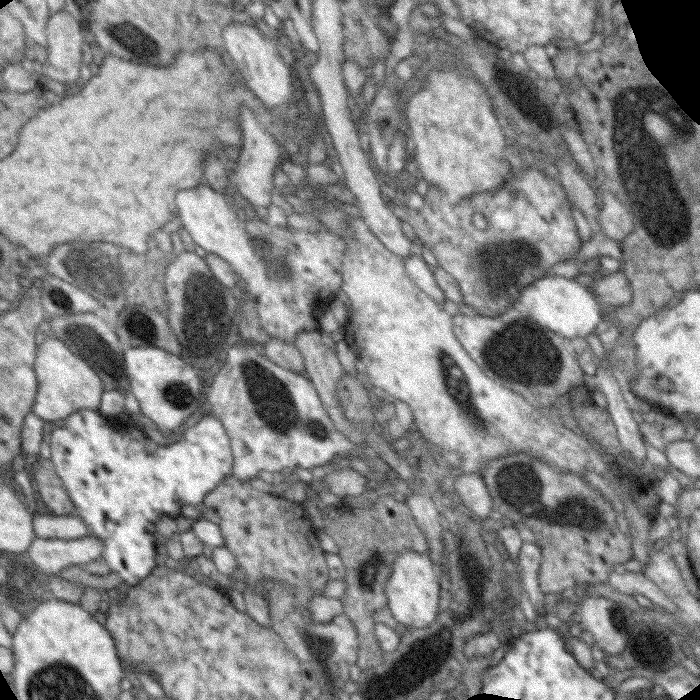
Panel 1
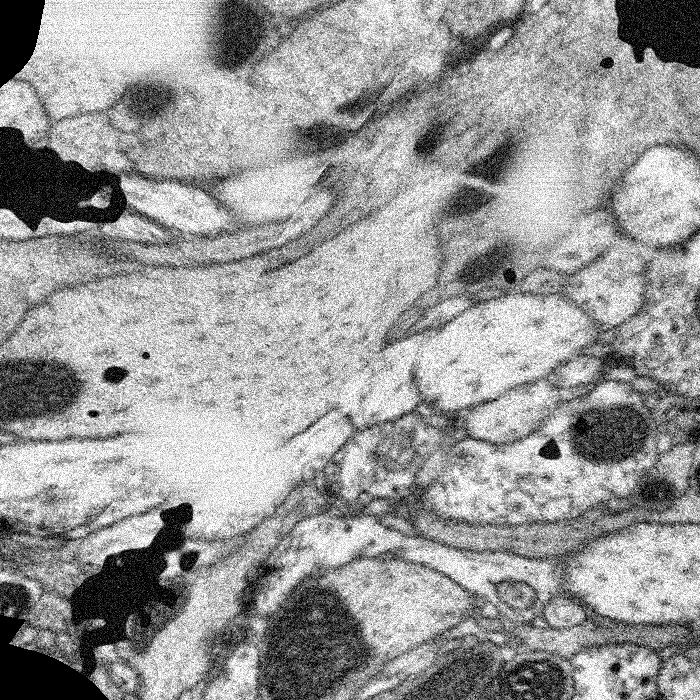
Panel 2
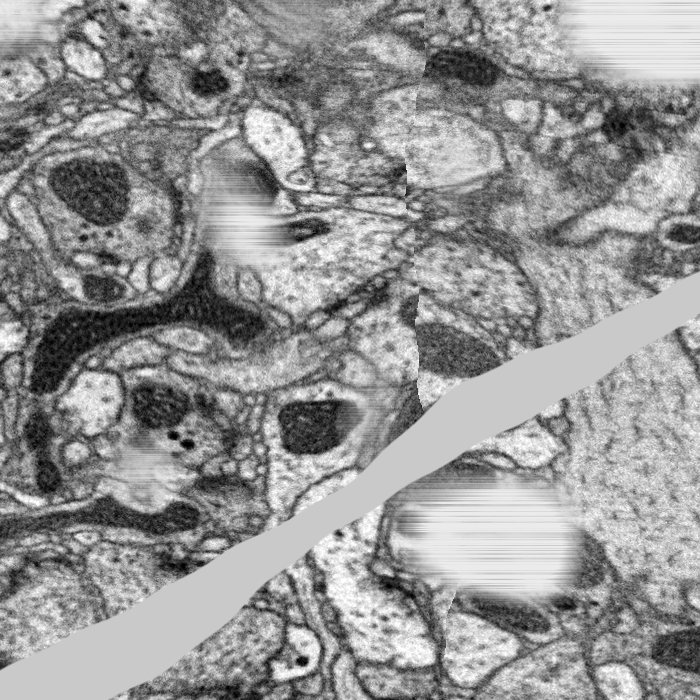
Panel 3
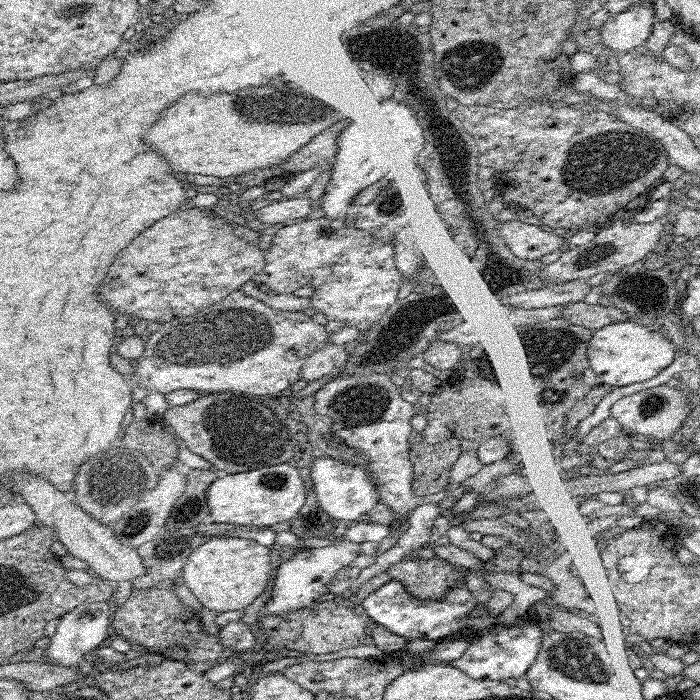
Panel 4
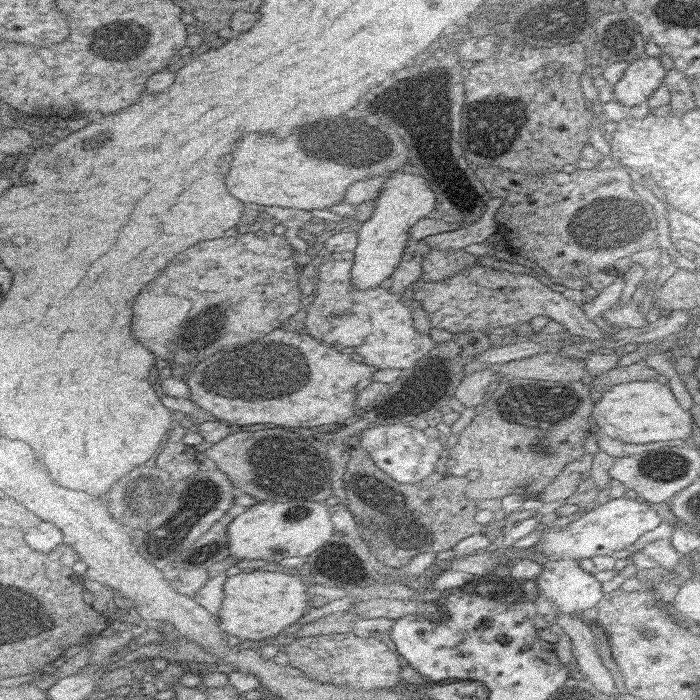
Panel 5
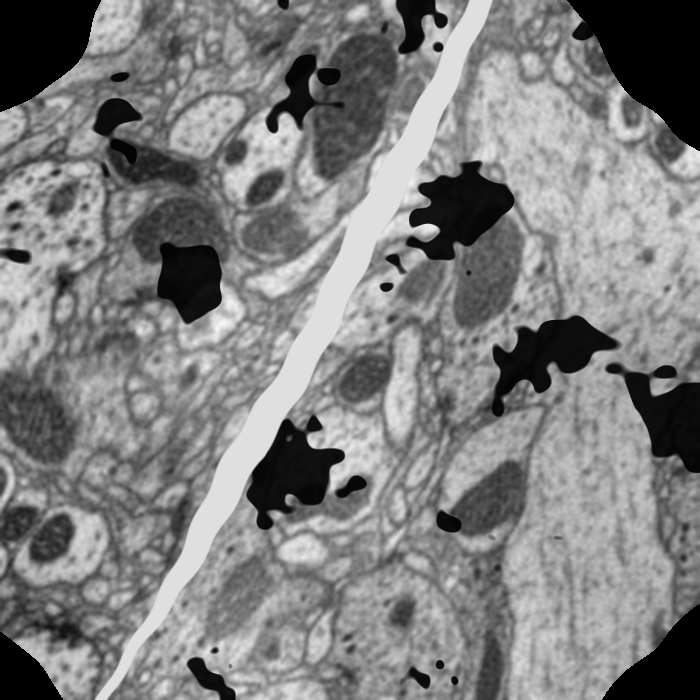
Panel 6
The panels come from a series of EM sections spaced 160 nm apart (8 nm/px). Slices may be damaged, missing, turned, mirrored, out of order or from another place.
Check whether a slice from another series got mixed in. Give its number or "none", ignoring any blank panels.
2

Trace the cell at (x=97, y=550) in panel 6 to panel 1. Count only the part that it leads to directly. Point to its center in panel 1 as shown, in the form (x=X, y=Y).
(x=412, y=592)

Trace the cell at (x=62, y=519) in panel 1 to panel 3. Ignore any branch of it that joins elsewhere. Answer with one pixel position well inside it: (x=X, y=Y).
(x=349, y=691)

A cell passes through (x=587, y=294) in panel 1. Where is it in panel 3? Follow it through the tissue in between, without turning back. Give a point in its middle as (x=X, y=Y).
(x=271, y=134)

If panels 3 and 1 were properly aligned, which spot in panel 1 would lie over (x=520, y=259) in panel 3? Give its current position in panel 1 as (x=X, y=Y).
(x=330, y=153)

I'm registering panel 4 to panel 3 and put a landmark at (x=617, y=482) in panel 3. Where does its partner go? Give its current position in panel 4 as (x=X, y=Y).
(x=55, y=411)

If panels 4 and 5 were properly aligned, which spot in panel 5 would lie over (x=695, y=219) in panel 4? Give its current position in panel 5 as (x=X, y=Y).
(x=694, y=287)

